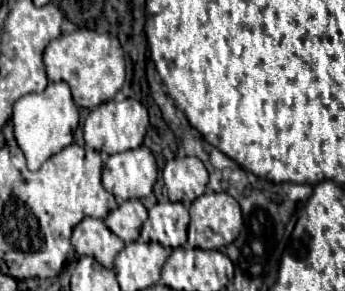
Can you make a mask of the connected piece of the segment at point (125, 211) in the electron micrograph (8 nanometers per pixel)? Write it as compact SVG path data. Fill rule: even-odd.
M123 201L113 213L105 217L105 225L125 243L131 243L139 237L141 225L147 219L147 209L141 201Z

